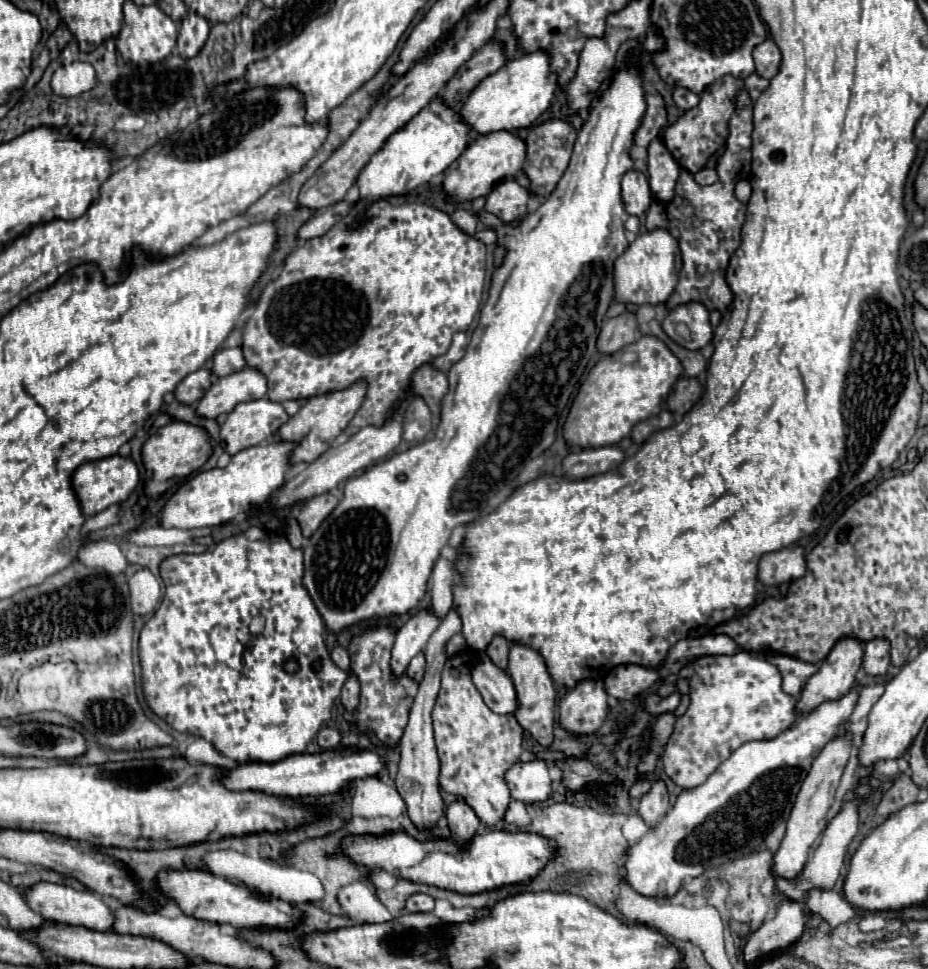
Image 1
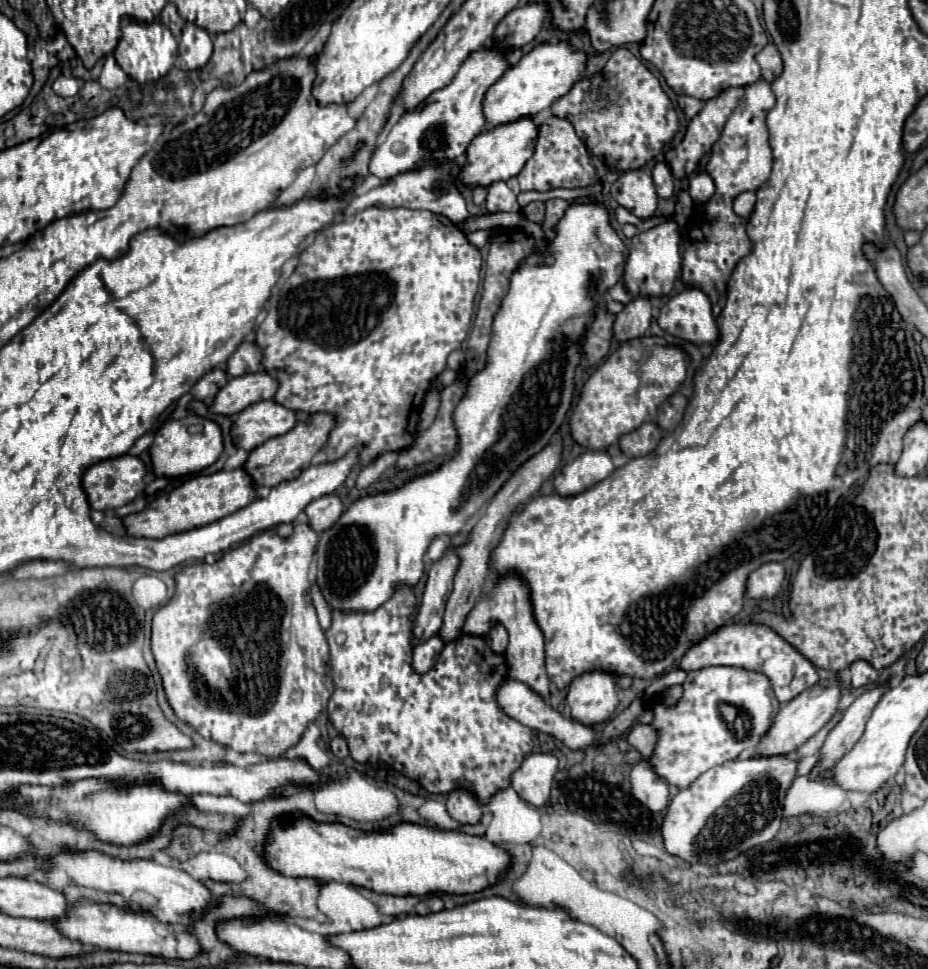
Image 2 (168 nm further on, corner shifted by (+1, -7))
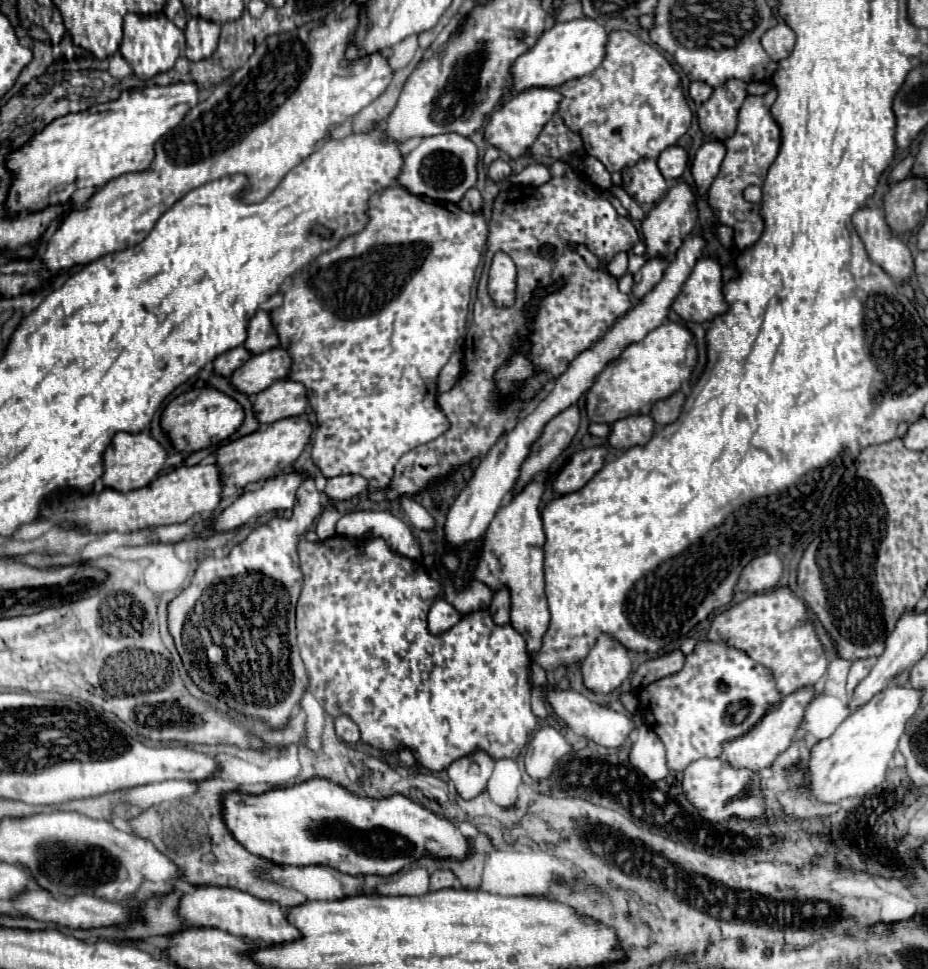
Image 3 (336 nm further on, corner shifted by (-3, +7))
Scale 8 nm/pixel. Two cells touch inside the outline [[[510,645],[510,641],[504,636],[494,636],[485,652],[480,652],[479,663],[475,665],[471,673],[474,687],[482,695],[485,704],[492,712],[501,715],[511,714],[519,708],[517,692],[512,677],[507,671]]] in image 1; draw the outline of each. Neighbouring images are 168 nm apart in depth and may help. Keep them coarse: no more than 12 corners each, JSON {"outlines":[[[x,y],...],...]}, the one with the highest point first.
{"outlines":[[[494,636],[485,654],[507,669],[510,641]],[[480,652],[474,687],[496,714],[519,703],[507,669]]]}

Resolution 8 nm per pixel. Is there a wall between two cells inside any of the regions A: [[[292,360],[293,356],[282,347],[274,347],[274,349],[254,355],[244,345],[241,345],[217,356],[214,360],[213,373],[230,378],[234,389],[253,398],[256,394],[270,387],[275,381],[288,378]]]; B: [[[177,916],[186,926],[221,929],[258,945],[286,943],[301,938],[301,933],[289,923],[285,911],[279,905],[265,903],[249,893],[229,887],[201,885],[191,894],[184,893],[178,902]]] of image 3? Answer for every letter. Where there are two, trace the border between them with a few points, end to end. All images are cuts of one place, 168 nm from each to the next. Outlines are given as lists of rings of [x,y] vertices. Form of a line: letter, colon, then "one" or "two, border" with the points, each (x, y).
A: two, border (253, 354), (240, 367), (230, 377)
B: one

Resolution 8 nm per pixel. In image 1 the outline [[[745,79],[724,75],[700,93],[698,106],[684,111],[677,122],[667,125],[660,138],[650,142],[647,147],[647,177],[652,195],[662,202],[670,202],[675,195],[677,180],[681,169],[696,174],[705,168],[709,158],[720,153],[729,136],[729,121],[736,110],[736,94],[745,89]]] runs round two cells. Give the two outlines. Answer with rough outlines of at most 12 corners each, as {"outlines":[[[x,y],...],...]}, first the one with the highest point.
{"outlines":[[[724,75],[661,143],[696,174],[729,136],[745,79]],[[660,138],[647,147],[652,195],[670,202],[680,165]]]}

